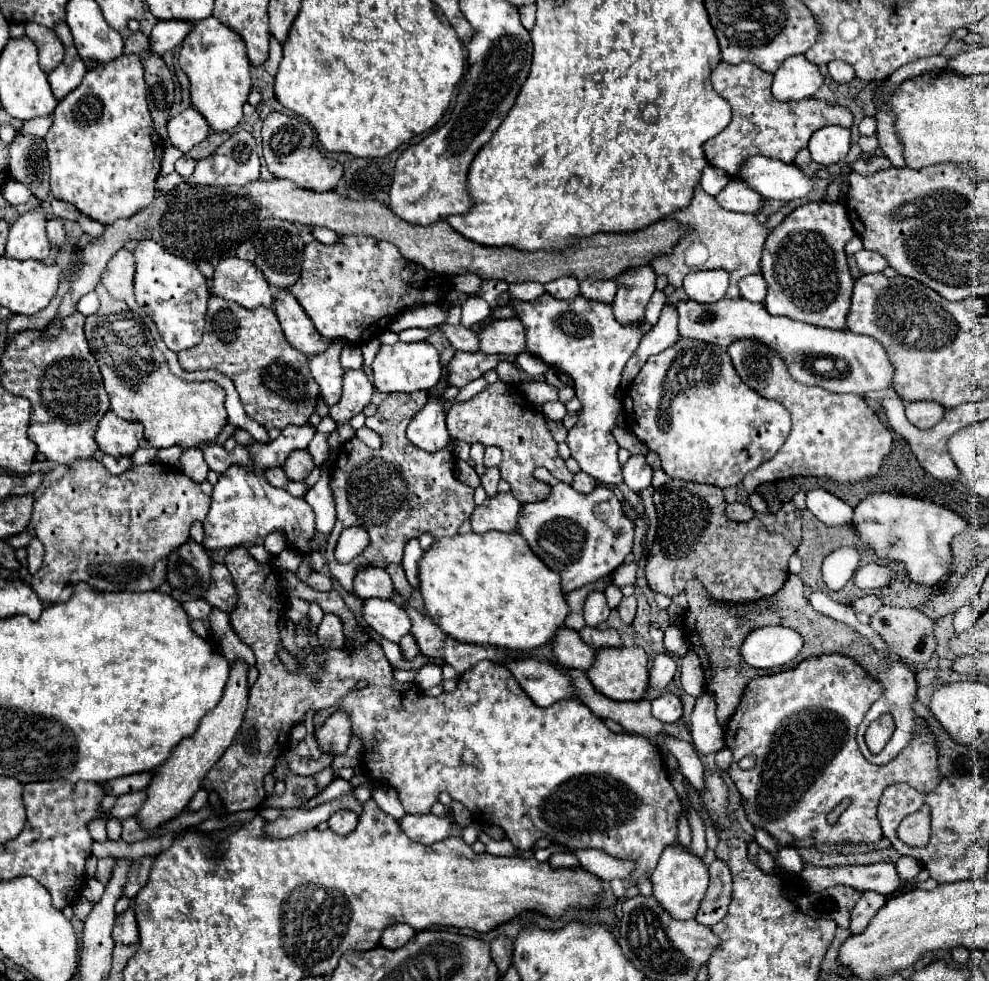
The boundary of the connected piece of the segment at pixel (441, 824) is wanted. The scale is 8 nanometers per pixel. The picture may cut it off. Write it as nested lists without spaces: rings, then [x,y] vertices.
[[[406,814],[398,822],[400,822],[400,826],[408,838],[422,842],[426,846],[448,838],[450,828],[452,828],[450,818],[434,816],[434,814]]]

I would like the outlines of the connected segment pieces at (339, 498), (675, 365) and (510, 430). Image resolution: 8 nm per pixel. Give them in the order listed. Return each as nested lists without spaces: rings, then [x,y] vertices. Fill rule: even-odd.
[[[424,390],[388,394],[378,406],[378,412],[372,418],[366,418],[366,426],[382,438],[380,450],[368,448],[358,438],[352,438],[344,444],[334,462],[332,488],[336,500],[336,526],[328,538],[326,558],[332,576],[350,594],[354,594],[354,576],[362,568],[400,564],[408,540],[418,538],[424,532],[432,534],[434,540],[456,536],[460,524],[472,516],[474,490],[462,484],[454,472],[454,454],[450,454],[452,444],[440,452],[426,452],[406,438],[406,428],[412,416],[416,416],[426,402],[428,392]],[[348,526],[366,526],[370,544],[352,562],[336,564],[332,550],[340,532]]]
[[[680,338],[670,348],[650,356],[634,378],[628,396],[632,400],[632,412],[626,414],[628,428],[648,446],[648,450],[660,454],[662,470],[672,478],[710,484],[716,488],[738,486],[748,472],[770,460],[790,434],[792,422],[788,410],[780,402],[762,398],[758,392],[746,386],[736,374],[724,348],[698,340]],[[700,380],[710,384],[700,388]]]
[[[496,382],[490,384],[484,392],[476,394],[466,402],[454,402],[446,414],[446,426],[454,440],[464,442],[482,442],[486,446],[498,446],[502,450],[500,476],[512,486],[512,494],[522,502],[540,502],[550,494],[550,486],[534,478],[534,470],[544,466],[560,482],[572,484],[574,474],[566,468],[566,462],[556,452],[556,440],[552,438],[544,414],[536,412],[528,398],[512,384]]]

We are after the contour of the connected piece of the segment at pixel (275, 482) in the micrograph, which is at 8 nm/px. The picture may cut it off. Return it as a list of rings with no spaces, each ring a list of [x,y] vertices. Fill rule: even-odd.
[[[268,468],[266,470],[266,480],[274,486],[274,488],[284,488],[286,484],[288,484],[288,478],[286,478],[286,474],[284,474],[284,470],[282,468]]]

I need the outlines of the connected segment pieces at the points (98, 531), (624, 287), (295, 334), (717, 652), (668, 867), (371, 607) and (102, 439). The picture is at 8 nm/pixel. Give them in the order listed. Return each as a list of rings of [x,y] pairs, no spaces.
[[[96,458],[74,460],[68,472],[34,502],[30,528],[36,530],[36,538],[44,544],[46,556],[42,570],[32,578],[32,588],[40,600],[48,602],[66,602],[78,582],[86,582],[102,592],[158,590],[166,580],[168,554],[190,540],[192,524],[196,520],[204,522],[210,502],[210,496],[200,490],[198,482],[178,468],[160,462],[142,464],[120,476],[112,476]]]
[[[642,266],[638,270],[628,270],[616,278],[618,294],[612,302],[614,318],[624,326],[636,324],[644,320],[644,308],[656,290],[654,286],[656,274],[650,266]]]
[[[274,290],[276,294],[276,316],[280,320],[280,326],[288,338],[288,342],[308,354],[310,358],[316,354],[322,354],[328,344],[326,340],[318,334],[314,324],[310,322],[310,316],[304,312],[300,302],[288,292],[288,290]]]
[[[790,574],[788,580],[784,582],[784,586],[776,594],[762,598],[758,602],[744,602],[744,604],[716,602],[706,592],[706,588],[702,586],[702,582],[698,578],[690,580],[684,590],[688,594],[688,610],[684,614],[682,624],[688,634],[692,650],[698,654],[698,658],[702,662],[706,690],[716,700],[716,718],[722,728],[726,728],[726,722],[734,714],[746,684],[752,678],[758,678],[764,674],[774,674],[774,670],[758,670],[758,668],[752,668],[746,662],[742,662],[740,646],[742,646],[744,638],[748,636],[748,632],[758,626],[778,624],[778,626],[794,628],[804,640],[804,658],[820,656],[820,654],[844,654],[844,656],[858,660],[872,676],[884,668],[882,656],[868,644],[866,638],[862,638],[862,634],[858,634],[850,626],[844,626],[838,620],[832,620],[832,618],[816,612],[810,606],[810,602],[804,596],[804,582],[798,574]]]
[[[668,846],[660,860],[656,870],[650,876],[652,882],[652,896],[656,898],[656,902],[676,920],[690,920],[696,916],[700,902],[706,894],[708,888],[708,868],[704,866],[704,862],[696,856],[692,856],[690,852],[686,852],[682,846]]]
[[[370,598],[364,600],[364,622],[378,634],[382,634],[386,640],[398,644],[402,636],[406,636],[412,628],[410,616],[402,606],[394,604],[392,600],[378,600]]]
[[[112,410],[102,418],[96,430],[96,444],[104,454],[114,456],[116,460],[122,456],[132,456],[140,448],[142,440],[142,424],[126,422],[118,418]]]

